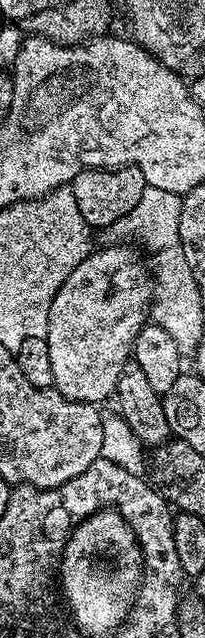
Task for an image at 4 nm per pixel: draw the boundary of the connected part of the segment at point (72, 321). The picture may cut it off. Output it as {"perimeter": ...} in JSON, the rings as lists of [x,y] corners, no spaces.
{"perimeter":[[[123,245],[127,246],[92,249],[89,257],[81,260],[73,272],[69,272],[69,280],[61,284],[49,308],[46,339],[49,344],[49,361],[53,364],[54,389],[74,402],[103,404],[107,397],[110,399],[114,395],[117,380],[132,357],[135,341],[143,326],[149,322],[153,297],[152,271],[148,263],[147,266],[143,263],[144,255],[134,245]]]}

